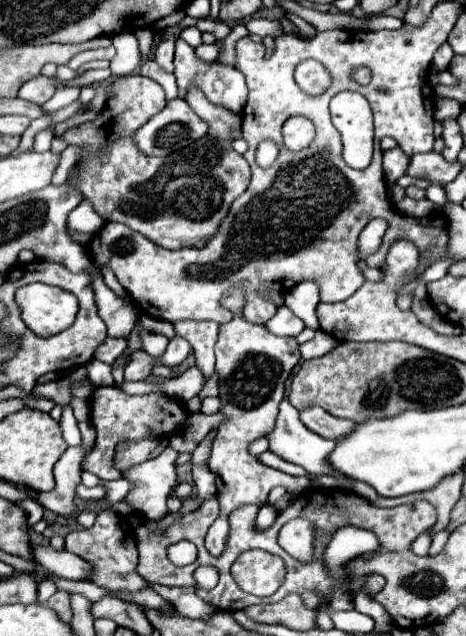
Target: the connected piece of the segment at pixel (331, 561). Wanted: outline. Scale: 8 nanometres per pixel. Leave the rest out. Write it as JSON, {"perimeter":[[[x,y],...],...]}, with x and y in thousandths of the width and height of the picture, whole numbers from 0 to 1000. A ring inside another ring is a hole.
{"perimeter":[[[762,827],[723,833],[719,846],[710,849],[710,855],[697,865],[697,887],[706,893],[706,903],[732,915],[736,912],[732,887],[740,887],[745,881],[753,881],[770,871],[800,868],[800,865],[809,865],[809,846],[800,836],[770,833]]]}

